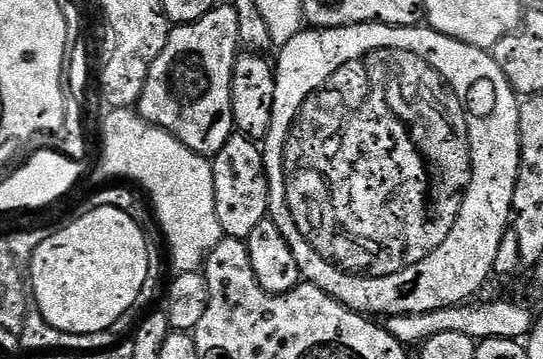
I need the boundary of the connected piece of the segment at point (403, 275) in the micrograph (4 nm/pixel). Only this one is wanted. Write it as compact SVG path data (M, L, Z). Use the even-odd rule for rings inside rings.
M368 21L365 25L340 25L334 29L302 28L287 44L280 46L281 53L275 60L275 107L271 113L272 125L263 142L267 179L269 180L269 216L268 220L275 223L284 233L289 246L293 250L296 262L300 265L301 276L308 284L327 291L339 303L357 313L372 315L377 319L398 317L399 315L415 315L427 311L439 311L443 307L460 305L468 302L485 285L489 276L494 276L495 259L499 252L499 245L505 232L511 228L511 218L514 216L513 200L517 180L521 175L521 107L518 94L509 85L499 63L493 58L492 52L464 45L461 40L451 39L439 31L417 25L383 25L376 21ZM384 49L405 49L417 54L425 61L430 61L439 71L444 81L450 82L457 97L460 97L469 116L469 135L467 138L467 152L471 166L469 188L465 190L465 198L461 204L459 215L455 219L455 227L443 239L443 243L427 259L415 263L406 272L398 272L386 277L363 277L359 273L349 273L341 269L333 261L328 261L315 246L303 235L300 225L293 217L293 208L289 206L289 183L285 165L285 144L289 141L289 132L297 121L299 111L312 93L318 93L325 84L333 78L335 71L343 68L348 61L365 57L371 51Z

